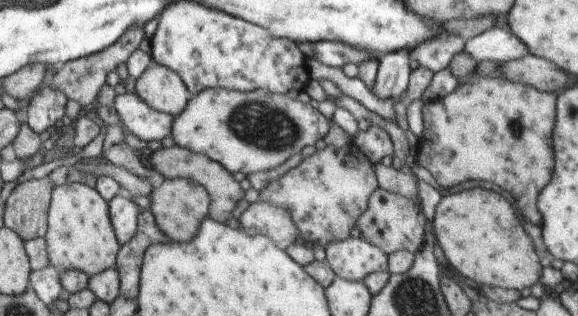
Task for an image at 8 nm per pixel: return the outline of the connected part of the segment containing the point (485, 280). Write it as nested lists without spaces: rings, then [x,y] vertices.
[[[470,188],[442,197],[433,218],[438,239],[449,264],[479,285],[521,291],[539,282],[542,265],[532,238],[516,218],[510,202],[486,188]]]

